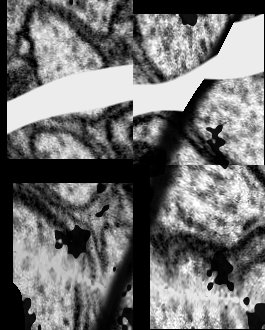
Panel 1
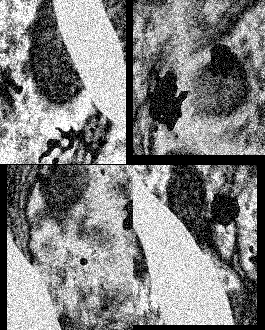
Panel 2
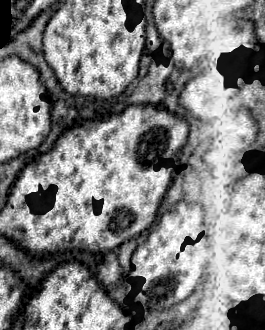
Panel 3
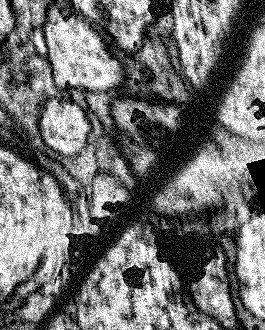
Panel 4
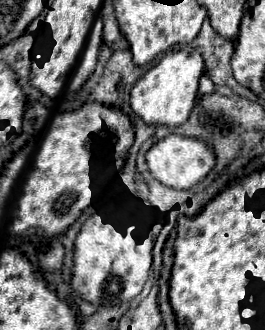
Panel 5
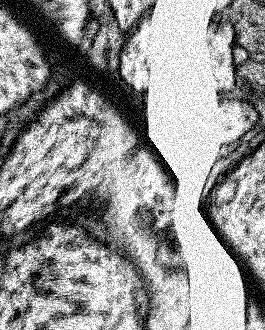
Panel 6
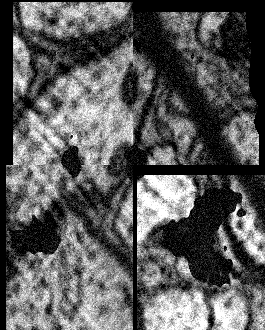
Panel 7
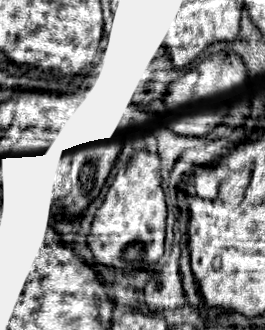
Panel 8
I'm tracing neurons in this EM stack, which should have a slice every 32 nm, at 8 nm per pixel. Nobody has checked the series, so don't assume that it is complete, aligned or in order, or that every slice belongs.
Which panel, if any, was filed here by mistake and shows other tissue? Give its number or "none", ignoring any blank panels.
2

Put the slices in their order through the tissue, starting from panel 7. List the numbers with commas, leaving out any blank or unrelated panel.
7, 8, 6, 5, 1, 3, 4

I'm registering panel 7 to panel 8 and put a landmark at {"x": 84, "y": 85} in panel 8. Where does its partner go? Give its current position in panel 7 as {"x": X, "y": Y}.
{"x": 128, "y": 31}

